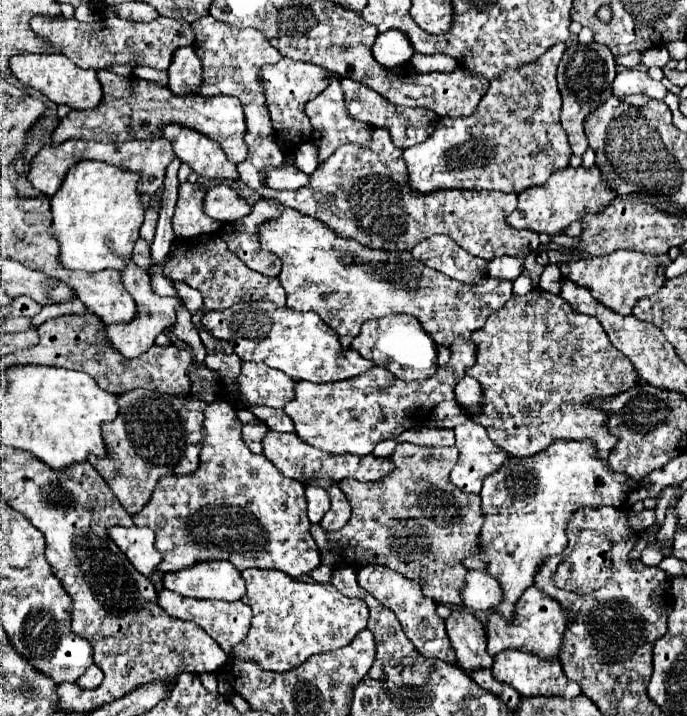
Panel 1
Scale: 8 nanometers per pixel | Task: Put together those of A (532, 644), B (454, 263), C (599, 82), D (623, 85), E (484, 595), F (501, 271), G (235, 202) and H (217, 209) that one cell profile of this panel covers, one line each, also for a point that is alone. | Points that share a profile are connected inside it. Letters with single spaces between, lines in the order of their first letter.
A
B
C
D
E
F
G H

